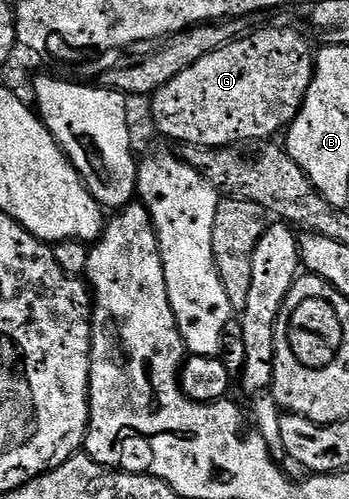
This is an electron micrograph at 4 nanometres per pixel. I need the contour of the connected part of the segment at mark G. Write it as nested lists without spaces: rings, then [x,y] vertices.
[[[271,26],[268,30],[248,33],[222,46],[220,50],[201,56],[197,64],[185,68],[181,76],[173,76],[150,99],[155,126],[167,138],[188,146],[238,146],[249,142],[274,139],[275,133],[286,131],[299,114],[311,78],[315,74],[313,49],[299,30],[282,30]]]

